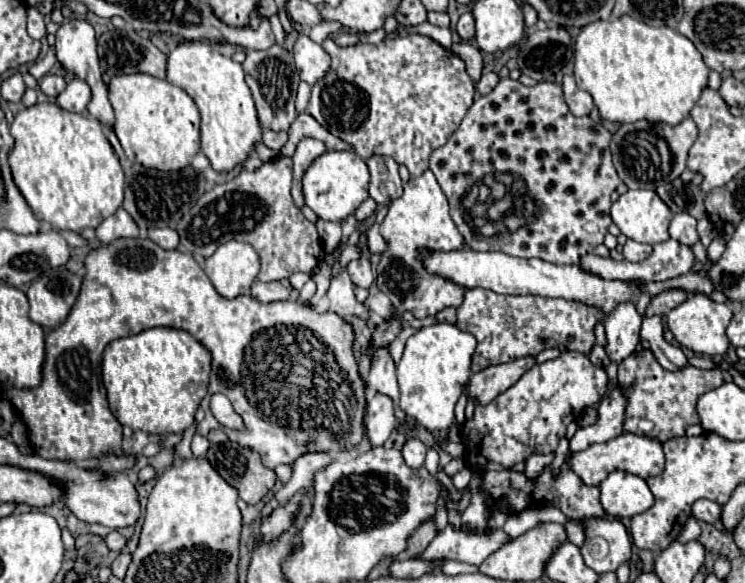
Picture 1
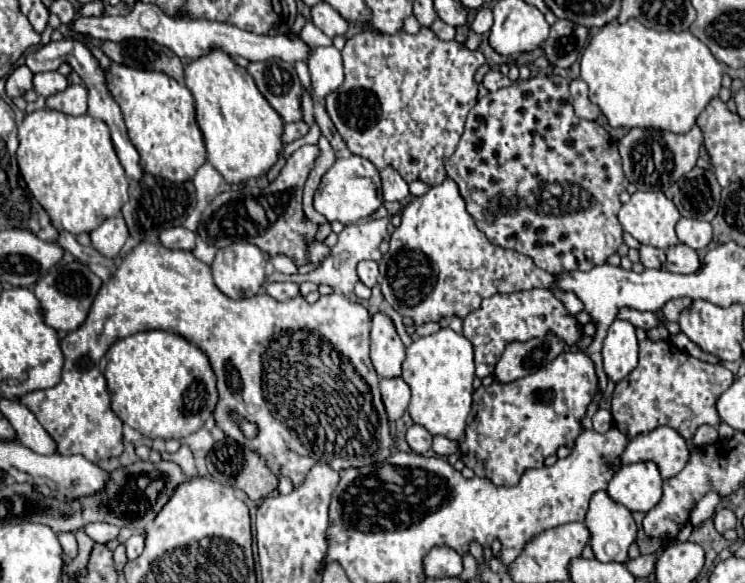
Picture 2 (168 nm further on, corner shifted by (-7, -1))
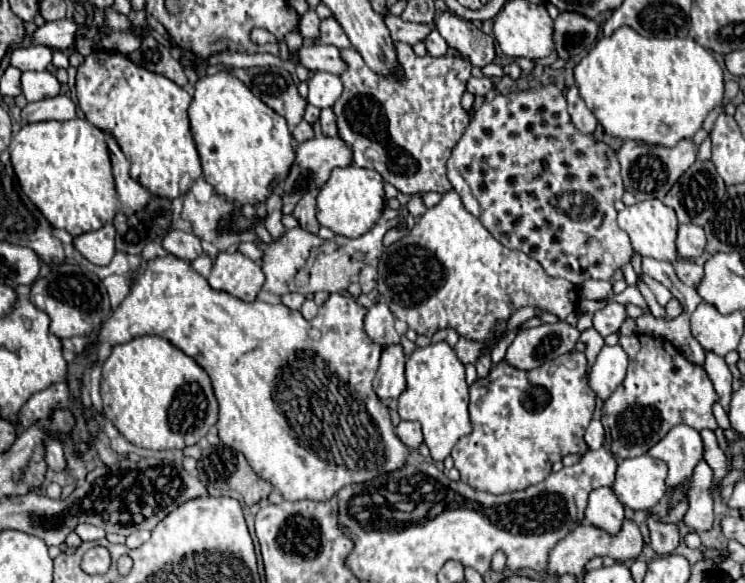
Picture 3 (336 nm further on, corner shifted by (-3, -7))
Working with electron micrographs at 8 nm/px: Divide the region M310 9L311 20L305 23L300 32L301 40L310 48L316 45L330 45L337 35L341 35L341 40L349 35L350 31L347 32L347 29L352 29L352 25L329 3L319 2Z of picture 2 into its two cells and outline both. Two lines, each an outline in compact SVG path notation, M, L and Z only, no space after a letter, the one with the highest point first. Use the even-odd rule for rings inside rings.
M319 2L319 4L310 7L310 9L310 21L313 21L315 26L330 38L331 42L335 41L337 35L341 35L341 40L349 35L350 31L347 32L347 29L352 29L352 25L345 21L329 3Z
M307 21L301 29L300 38L304 43L310 46L310 48L316 45L330 45L332 42L321 29L315 26L313 21Z

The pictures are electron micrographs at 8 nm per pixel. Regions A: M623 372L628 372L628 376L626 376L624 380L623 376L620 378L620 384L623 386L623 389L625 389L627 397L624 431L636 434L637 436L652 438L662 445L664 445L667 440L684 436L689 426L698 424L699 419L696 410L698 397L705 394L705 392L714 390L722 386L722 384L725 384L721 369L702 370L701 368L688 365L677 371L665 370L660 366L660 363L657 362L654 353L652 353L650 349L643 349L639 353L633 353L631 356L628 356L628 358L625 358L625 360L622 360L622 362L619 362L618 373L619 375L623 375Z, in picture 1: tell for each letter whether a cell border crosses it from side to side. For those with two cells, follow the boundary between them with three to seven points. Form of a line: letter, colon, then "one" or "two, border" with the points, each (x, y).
A: one

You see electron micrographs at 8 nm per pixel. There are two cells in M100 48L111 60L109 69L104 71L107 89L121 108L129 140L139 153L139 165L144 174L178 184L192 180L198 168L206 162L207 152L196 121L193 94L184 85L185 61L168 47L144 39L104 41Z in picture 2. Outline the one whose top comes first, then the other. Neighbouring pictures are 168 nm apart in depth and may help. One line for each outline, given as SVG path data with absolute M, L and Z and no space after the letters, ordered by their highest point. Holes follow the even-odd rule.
M131 38L121 42L104 41L100 48L115 63L132 69L159 71L184 84L185 61L168 47L150 40Z
M111 61L109 69L104 71L104 77L111 97L121 108L129 140L139 153L139 165L144 174L178 184L192 180L198 168L206 162L207 152L196 121L195 100L188 87L165 73L132 69L114 61Z

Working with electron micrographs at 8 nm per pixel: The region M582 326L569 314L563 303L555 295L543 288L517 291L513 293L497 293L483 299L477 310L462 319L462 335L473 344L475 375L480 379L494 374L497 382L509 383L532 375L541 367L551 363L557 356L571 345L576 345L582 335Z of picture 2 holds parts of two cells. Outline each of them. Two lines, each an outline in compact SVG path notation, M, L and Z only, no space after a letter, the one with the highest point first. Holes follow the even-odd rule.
M543 288L497 293L483 299L477 310L462 319L462 335L473 344L475 375L480 379L494 374L497 362L511 342L528 342L528 339L554 334L569 347L576 345L582 333L582 326L574 319L574 315L568 313L551 291Z
M554 334L528 339L528 342L511 342L497 362L494 379L497 382L509 383L532 375L554 361L567 348L565 341Z

